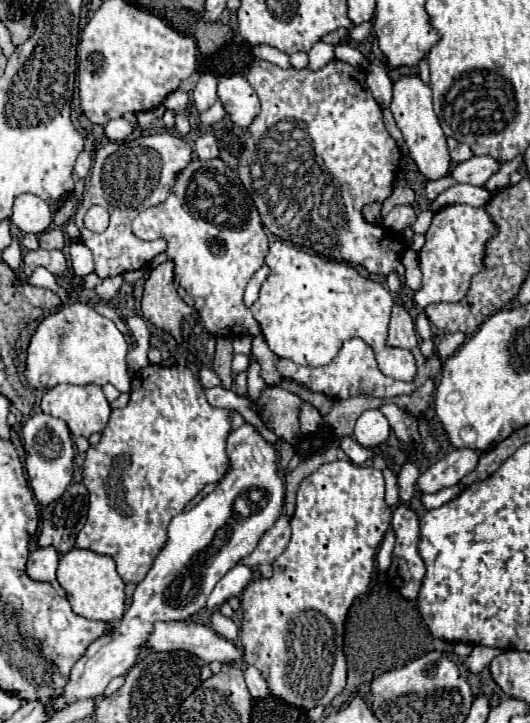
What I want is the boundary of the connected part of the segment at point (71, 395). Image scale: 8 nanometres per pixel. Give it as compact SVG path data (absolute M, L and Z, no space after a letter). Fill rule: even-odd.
M55 385L43 395L41 411L67 421L73 435L89 437L105 429L111 407L99 385Z

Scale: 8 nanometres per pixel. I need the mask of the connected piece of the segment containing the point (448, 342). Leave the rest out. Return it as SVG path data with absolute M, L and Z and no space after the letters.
M451 333L451 335L445 335L443 341L437 345L437 351L439 351L439 357L441 359L447 359L451 357L465 341L465 335L463 333Z

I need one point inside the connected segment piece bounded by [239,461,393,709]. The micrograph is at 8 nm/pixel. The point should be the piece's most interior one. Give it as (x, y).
(292, 630)

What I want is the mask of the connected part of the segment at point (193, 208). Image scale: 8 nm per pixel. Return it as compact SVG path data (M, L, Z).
M221 159L191 161L177 177L177 183L163 205L155 209L145 209L133 221L133 233L139 239L159 239L165 237L169 247L167 255L175 261L175 279L177 283L193 297L195 309L199 311L207 331L211 335L223 337L237 337L239 333L249 331L251 335L261 335L261 327L255 321L253 313L243 305L243 289L251 279L251 273L263 265L267 255L267 235L257 213L257 207L251 195L243 189L239 175L229 169Z

